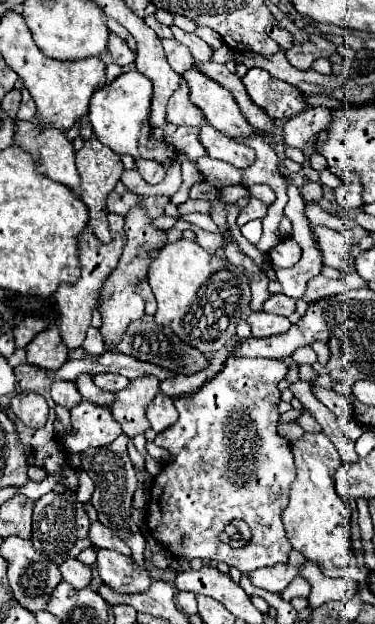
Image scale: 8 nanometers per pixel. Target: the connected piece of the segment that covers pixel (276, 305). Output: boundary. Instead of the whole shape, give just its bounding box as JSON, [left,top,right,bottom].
[263,295,295,317]

